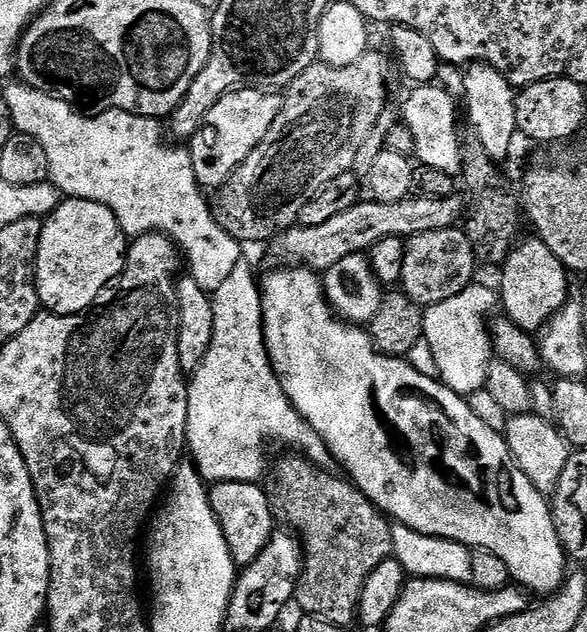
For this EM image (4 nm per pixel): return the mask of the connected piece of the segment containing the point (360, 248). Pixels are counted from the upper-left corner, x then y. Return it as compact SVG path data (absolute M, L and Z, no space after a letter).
M409 197L389 203L364 202L357 201L350 209L338 213L338 217L330 217L330 221L322 221L322 225L289 227L271 240L270 248L272 247L273 257L281 259L280 263L284 265L299 265L317 273L323 273L330 269L330 265L338 265L342 257L363 255L371 251L373 245L386 237L407 240L409 235L455 227L461 222L466 211L465 200L460 197L451 199Z

